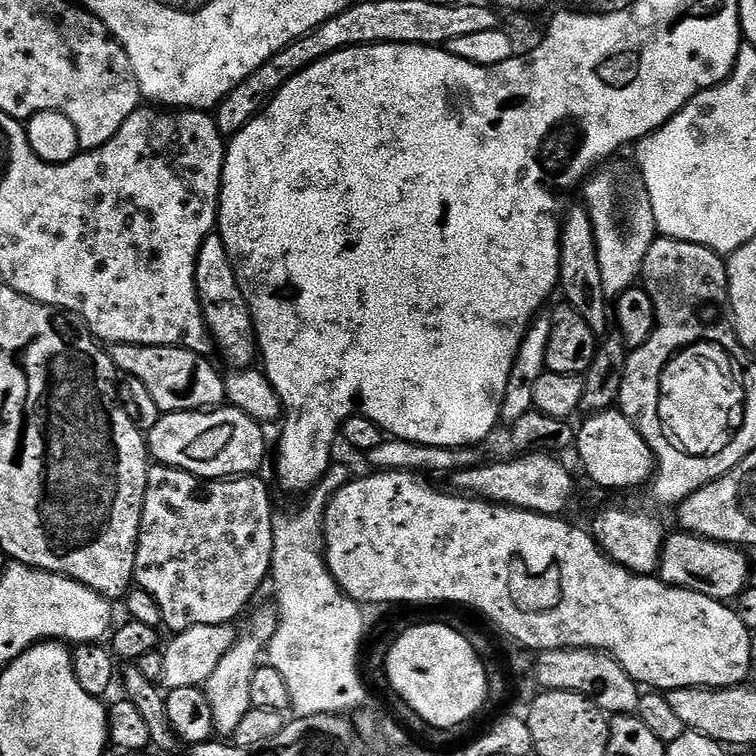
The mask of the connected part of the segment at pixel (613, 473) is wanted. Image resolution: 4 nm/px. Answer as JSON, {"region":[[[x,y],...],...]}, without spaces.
{"region":[[[609,410],[607,412],[597,412],[595,414],[589,415],[587,417],[588,421],[585,422],[581,428],[578,428],[578,431],[575,433],[574,436],[574,448],[575,451],[580,451],[580,460],[584,463],[584,472],[586,475],[589,476],[590,479],[593,480],[594,483],[597,484],[600,488],[636,488],[639,484],[647,485],[649,481],[653,479],[654,476],[654,469],[656,467],[656,458],[653,456],[652,451],[650,450],[650,446],[644,439],[642,438],[642,434],[638,429],[634,427],[629,420],[624,417],[623,412],[619,410]]]}

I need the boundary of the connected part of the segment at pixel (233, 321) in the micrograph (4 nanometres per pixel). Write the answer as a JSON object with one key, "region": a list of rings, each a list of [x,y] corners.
{"region":[[[219,234],[207,236],[198,250],[198,258],[196,259],[196,293],[200,299],[200,309],[208,327],[208,335],[214,341],[218,352],[224,355],[225,362],[229,364],[227,367],[232,370],[251,369],[254,364],[252,359],[257,359],[258,356],[258,341],[255,337],[256,325],[252,322],[252,311],[249,310],[246,298],[240,289],[240,283],[236,277],[230,254],[226,250],[226,246]]]}

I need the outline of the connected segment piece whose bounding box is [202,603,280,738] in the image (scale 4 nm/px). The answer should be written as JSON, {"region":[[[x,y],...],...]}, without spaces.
{"region":[[[271,603],[268,604],[262,605],[261,608],[251,609],[252,617],[250,617],[250,612],[244,632],[242,628],[234,647],[224,655],[222,662],[218,662],[214,674],[210,674],[210,678],[202,685],[206,698],[210,702],[211,713],[214,714],[217,737],[232,737],[242,726],[242,718],[246,718],[246,714],[253,707],[250,698],[250,682],[254,682],[254,674],[262,666],[262,657],[265,655],[268,644],[274,638],[280,621],[277,609]]]}

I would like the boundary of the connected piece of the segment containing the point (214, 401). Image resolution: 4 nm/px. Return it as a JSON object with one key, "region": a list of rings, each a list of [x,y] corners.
{"region":[[[114,344],[111,345],[110,355],[125,377],[146,386],[161,413],[202,412],[219,408],[225,403],[225,377],[207,356],[170,344]]]}

